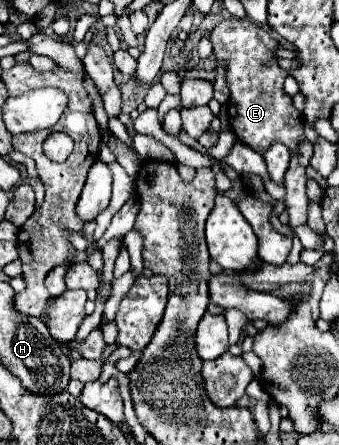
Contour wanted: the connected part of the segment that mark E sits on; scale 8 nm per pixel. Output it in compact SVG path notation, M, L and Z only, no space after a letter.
M228 18L222 20L212 32L210 40L214 44L214 56L220 64L226 64L226 82L230 88L228 100L228 120L236 138L250 148L264 154L268 144L280 140L288 146L290 154L306 140L304 136L304 116L292 104L292 98L284 92L284 80L288 72L278 64L278 42L258 24L248 18Z

